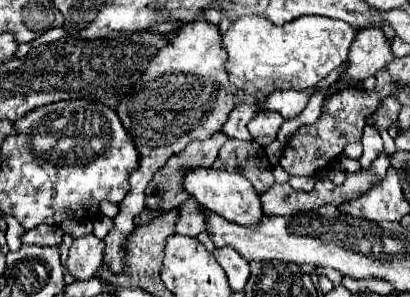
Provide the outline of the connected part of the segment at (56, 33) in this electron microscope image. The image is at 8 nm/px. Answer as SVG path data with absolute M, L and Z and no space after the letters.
M62 27L53 28L44 32L40 38L36 38L36 40L32 42L32 46L38 46L38 44L46 44L46 42L56 42L64 36L67 36L67 34Z

